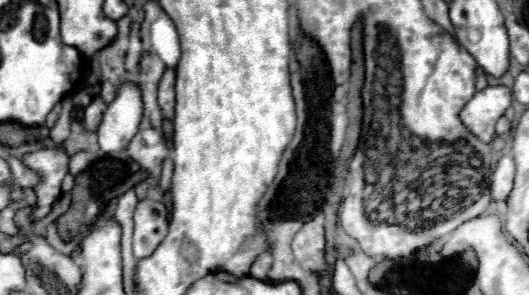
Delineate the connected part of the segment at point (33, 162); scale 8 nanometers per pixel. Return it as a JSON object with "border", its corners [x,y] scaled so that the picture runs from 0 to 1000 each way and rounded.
{"border":[[[74,508],[62,522],[43,529],[47,563],[78,590],[78,617],[66,637],[70,658],[70,705],[62,719],[66,739],[81,739],[93,725],[96,692],[115,658],[115,610],[127,590],[130,536],[119,508]]]}

